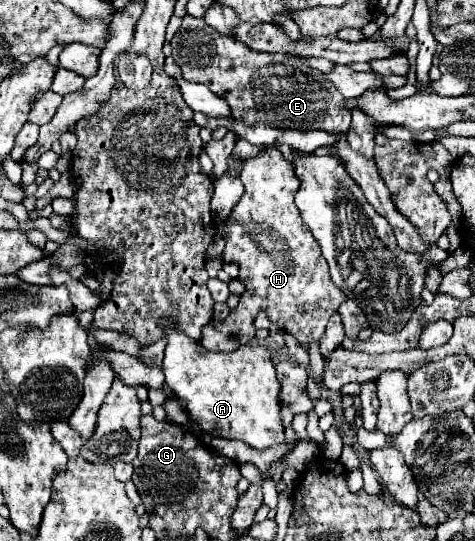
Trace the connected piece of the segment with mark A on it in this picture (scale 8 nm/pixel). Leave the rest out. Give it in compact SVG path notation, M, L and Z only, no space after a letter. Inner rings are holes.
M162 319L162 331L168 341L162 363L166 385L188 403L192 421L216 437L240 439L254 449L266 449L284 441L278 405L280 383L268 349L240 345L230 353L208 351L198 341L188 339L172 319Z

